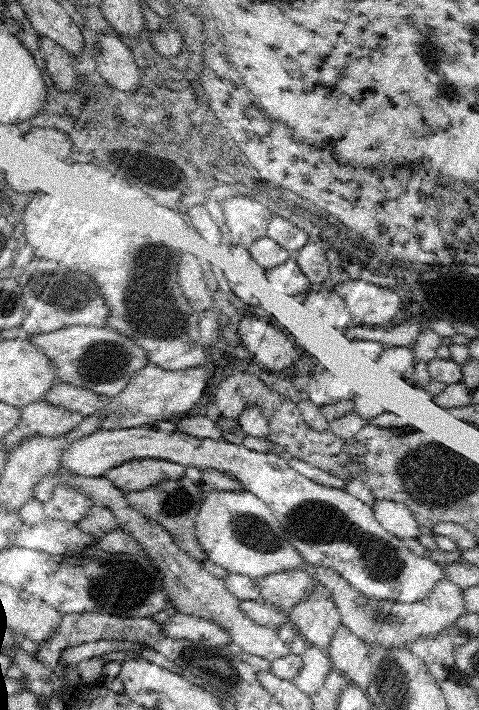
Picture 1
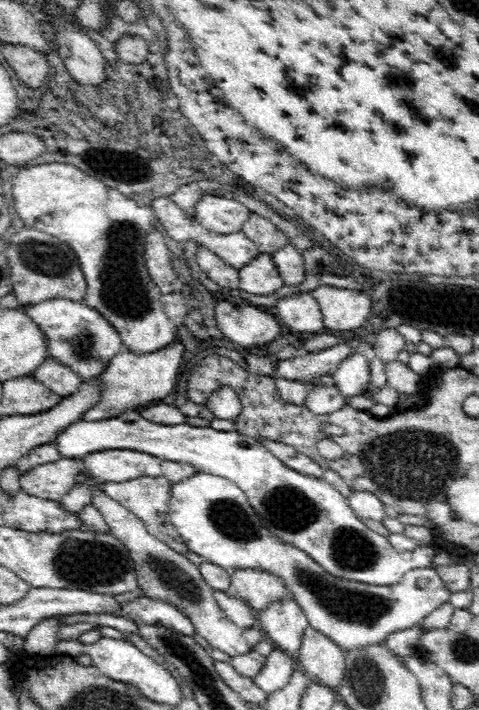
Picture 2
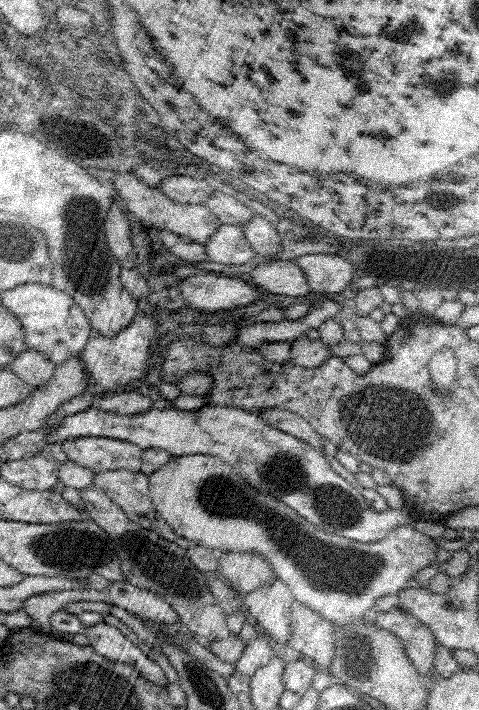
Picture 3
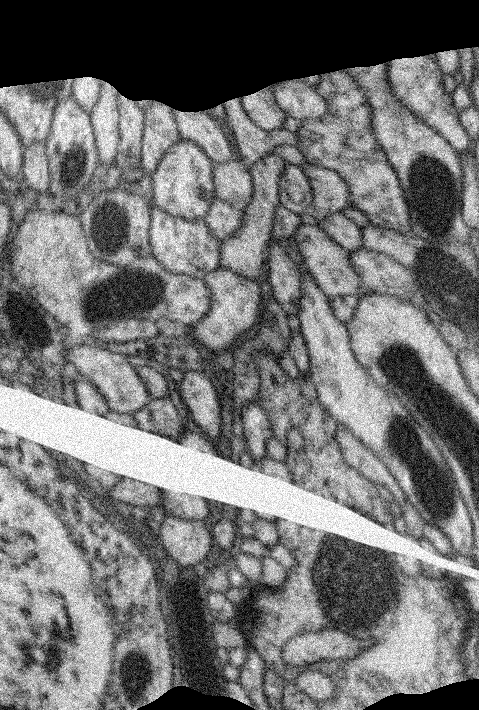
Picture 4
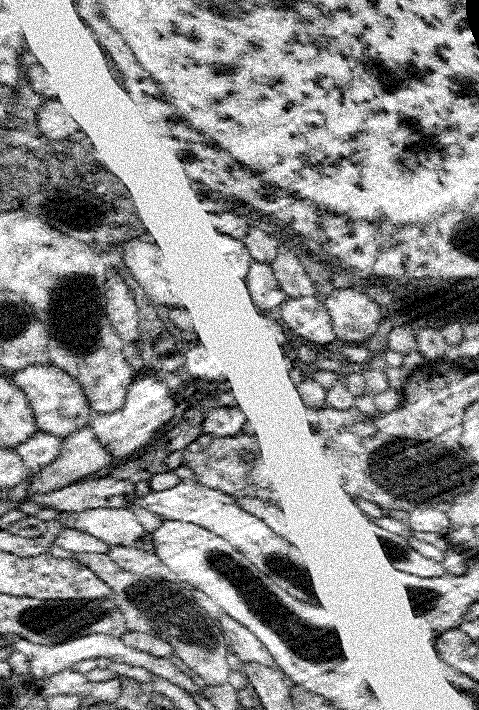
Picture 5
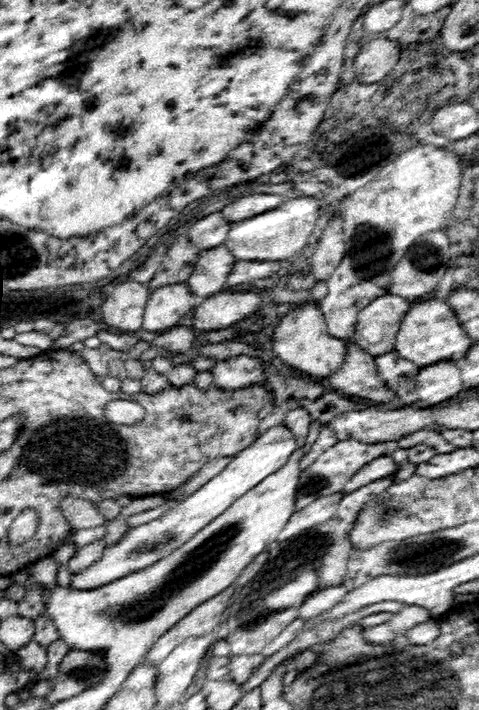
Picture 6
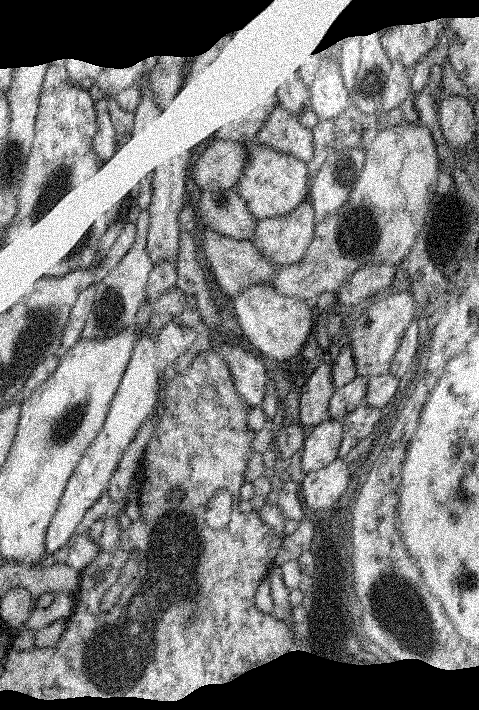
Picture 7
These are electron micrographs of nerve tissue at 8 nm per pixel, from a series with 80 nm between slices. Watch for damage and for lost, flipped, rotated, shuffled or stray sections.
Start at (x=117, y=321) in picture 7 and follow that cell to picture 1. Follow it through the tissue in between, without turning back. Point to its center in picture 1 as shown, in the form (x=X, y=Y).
(x=134, y=476)

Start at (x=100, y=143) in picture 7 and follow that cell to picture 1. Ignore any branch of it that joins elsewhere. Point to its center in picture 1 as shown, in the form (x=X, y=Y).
(x=69, y=504)

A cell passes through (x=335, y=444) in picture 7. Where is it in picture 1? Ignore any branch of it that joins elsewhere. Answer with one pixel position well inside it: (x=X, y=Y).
(x=326, y=309)

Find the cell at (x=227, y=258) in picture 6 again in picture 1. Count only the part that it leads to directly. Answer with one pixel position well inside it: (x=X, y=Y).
(x=287, y=279)

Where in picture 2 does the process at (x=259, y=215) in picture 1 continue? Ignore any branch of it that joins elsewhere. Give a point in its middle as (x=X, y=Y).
(x=222, y=215)

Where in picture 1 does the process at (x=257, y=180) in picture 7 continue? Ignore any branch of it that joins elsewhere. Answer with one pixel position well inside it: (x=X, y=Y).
(x=13, y=371)

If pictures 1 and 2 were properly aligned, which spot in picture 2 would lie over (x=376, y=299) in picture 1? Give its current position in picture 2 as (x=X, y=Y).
(x=343, y=305)

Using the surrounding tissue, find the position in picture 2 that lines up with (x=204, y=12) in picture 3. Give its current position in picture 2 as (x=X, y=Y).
(x=246, y=24)

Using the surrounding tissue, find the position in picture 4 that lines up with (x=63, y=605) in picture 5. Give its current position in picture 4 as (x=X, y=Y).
(x=415, y=193)

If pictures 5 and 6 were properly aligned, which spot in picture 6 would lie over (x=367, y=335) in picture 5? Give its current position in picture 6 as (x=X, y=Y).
(x=117, y=327)

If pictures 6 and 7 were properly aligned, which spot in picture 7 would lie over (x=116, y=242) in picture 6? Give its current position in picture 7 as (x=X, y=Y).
(x=388, y=478)

